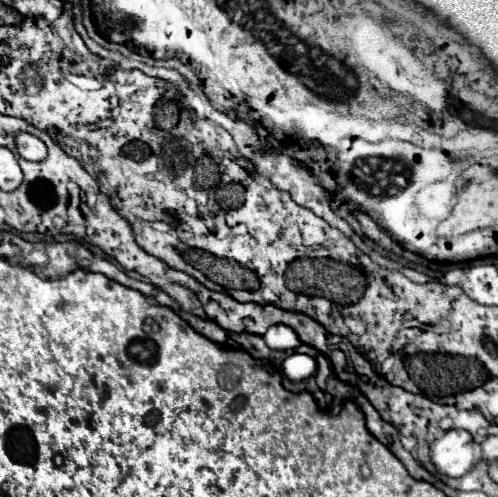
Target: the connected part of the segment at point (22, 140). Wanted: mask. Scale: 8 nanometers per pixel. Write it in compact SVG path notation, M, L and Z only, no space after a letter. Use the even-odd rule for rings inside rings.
M19 132L15 136L15 146L21 158L31 160L31 162L41 162L47 156L47 146L33 134L27 132Z

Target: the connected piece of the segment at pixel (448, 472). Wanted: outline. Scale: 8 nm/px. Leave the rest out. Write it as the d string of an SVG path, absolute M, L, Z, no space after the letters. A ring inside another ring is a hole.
M447 430L431 444L431 462L439 474L459 478L479 462L479 446L465 430Z

